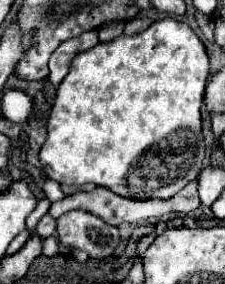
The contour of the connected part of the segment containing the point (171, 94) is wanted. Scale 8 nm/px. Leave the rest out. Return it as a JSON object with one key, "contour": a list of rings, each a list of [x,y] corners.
{"contour":[[[177,19],[155,21],[139,35],[121,35],[75,55],[47,117],[47,137],[39,151],[45,175],[67,185],[93,183],[131,199],[173,197],[203,169],[205,143],[199,109],[207,75],[209,57],[203,43],[187,23]]]}

